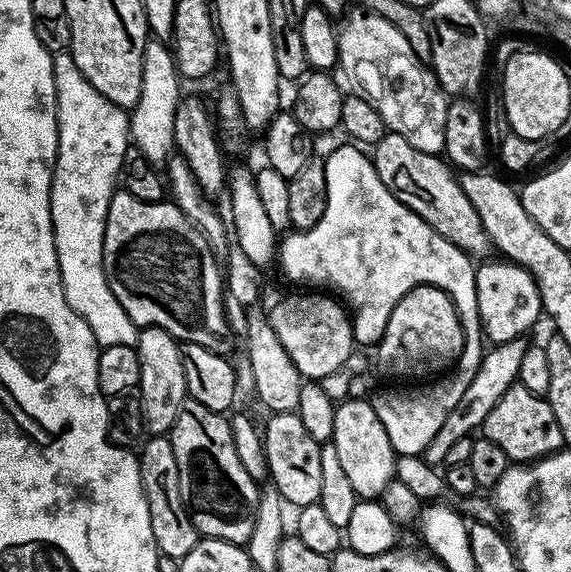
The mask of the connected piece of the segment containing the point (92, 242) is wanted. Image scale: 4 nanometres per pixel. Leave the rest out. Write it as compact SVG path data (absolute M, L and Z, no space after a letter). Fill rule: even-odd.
M70 51L54 54L53 79L55 80L55 117L59 121L59 153L55 157L55 172L51 174L51 222L53 223L53 231L55 232L55 250L57 251L57 259L59 260L59 270L61 271L61 279L63 280L65 299L69 303L69 307L73 307L73 311L77 311L77 315L81 315L81 319L85 319L85 323L89 323L89 331L93 331L95 342L100 347L104 345L138 346L140 326L135 325L133 319L129 319L125 307L121 307L121 303L117 303L117 295L113 295L113 291L107 286L107 276L103 270L105 223L107 222L107 212L109 211L111 197L117 191L117 182L120 180L119 172L123 166L125 151L129 147L129 113L128 110L123 109L117 103L105 99L105 95L101 95L101 91L97 91L97 87L93 87L93 83L89 83L89 79L85 79L85 75L81 75L81 67L77 67L77 63L73 63L73 55Z

